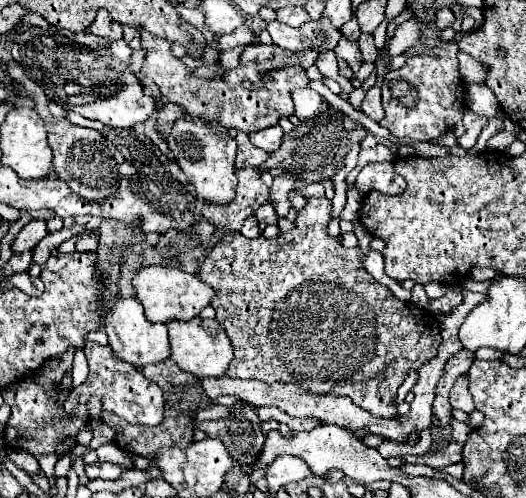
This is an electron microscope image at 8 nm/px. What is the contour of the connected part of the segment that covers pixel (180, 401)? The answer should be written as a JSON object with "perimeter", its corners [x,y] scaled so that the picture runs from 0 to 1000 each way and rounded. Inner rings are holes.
{"perimeter":[[[319,717],[304,729],[293,729],[293,733],[274,733],[262,741],[266,749],[274,749],[278,761],[293,765],[308,785],[312,785],[312,841],[304,853],[297,857],[274,857],[274,853],[247,853],[236,841],[222,833],[196,825],[192,829],[192,841],[205,857],[217,857],[224,865],[217,890],[240,906],[240,910],[251,910],[251,914],[266,914],[266,918],[289,918],[289,910],[297,910],[300,902],[308,898],[357,898],[365,894],[365,837],[399,813],[399,801],[395,793],[388,789],[388,781],[380,781],[380,761],[354,749],[354,745],[342,745],[338,733]]]}

